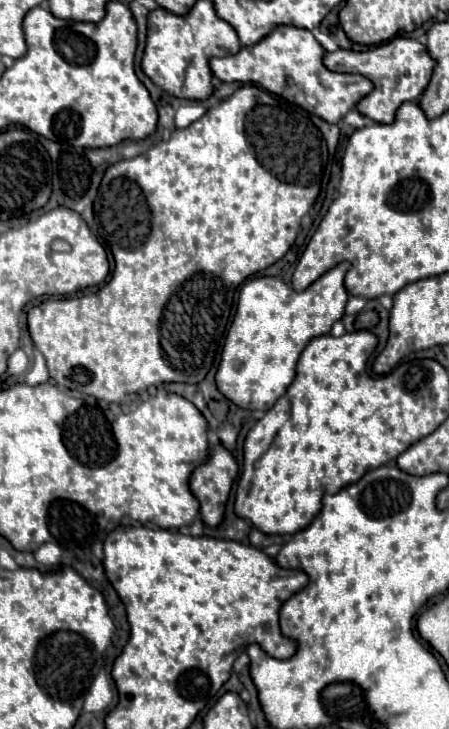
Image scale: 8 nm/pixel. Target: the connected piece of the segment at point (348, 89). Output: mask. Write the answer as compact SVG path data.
M279 25L259 43L251 47L241 47L239 53L227 57L209 59L213 77L221 81L251 83L267 89L273 95L279 95L309 113L325 119L327 123L337 123L351 111L367 93L373 91L373 83L363 75L351 73L333 73L323 65L325 49L317 43L311 31L299 27Z

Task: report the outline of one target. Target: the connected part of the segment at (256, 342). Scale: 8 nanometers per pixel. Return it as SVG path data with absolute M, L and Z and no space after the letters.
M341 261L301 293L293 291L279 277L255 277L241 287L237 313L227 331L223 357L215 375L217 389L229 401L243 409L261 411L275 405L291 385L297 359L305 345L313 337L329 333L333 321L341 319L349 299L343 285L349 267L349 261Z

